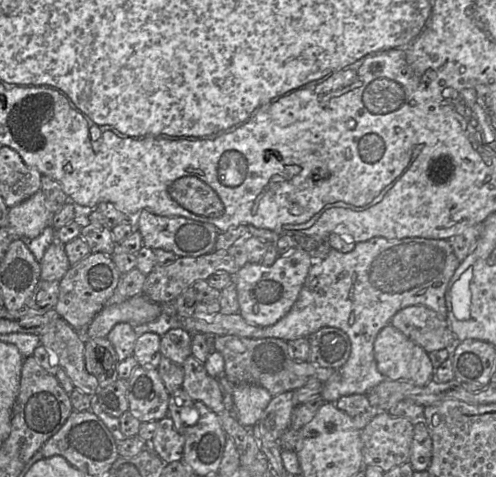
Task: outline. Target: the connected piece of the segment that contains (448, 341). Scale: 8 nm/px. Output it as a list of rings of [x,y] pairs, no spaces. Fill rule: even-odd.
[[[423,305],[399,310],[390,324],[427,353],[452,348],[457,342],[446,317]]]

